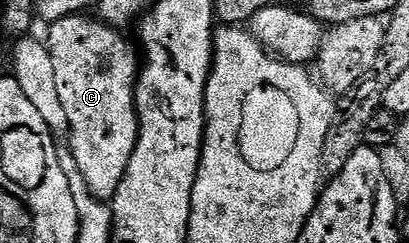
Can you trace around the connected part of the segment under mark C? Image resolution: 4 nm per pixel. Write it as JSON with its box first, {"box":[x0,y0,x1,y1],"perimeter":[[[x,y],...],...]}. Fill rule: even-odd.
{"box":[55,77,137,203],"perimeter":[[[55,77],[56,86],[59,89],[59,102],[67,113],[69,132],[67,144],[75,155],[75,163],[79,163],[79,171],[91,191],[91,195],[102,203],[112,202],[115,191],[119,191],[119,183],[123,183],[123,175],[127,171],[127,163],[131,163],[131,155],[135,151],[137,142],[137,102],[133,99],[133,90],[137,88],[137,77]]]}

